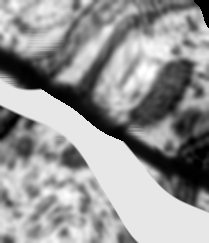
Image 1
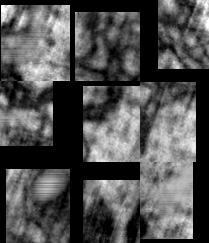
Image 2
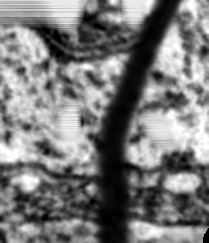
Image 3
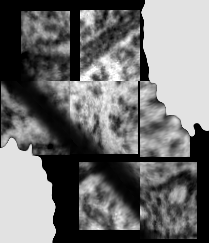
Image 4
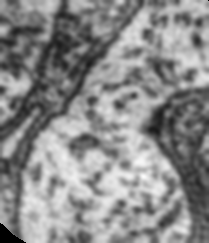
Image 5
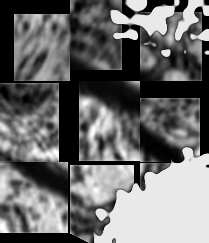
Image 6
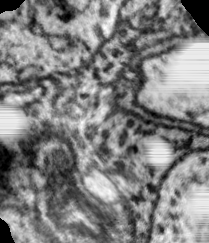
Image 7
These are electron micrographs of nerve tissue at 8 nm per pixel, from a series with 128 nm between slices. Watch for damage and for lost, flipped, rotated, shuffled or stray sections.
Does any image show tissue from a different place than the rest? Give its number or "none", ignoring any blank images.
2

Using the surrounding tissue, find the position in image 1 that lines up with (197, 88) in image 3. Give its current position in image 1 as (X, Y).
(38, 219)

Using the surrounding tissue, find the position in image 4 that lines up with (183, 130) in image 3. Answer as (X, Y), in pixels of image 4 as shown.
(172, 137)

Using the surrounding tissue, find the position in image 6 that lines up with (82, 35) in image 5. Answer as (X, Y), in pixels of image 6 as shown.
(85, 5)

